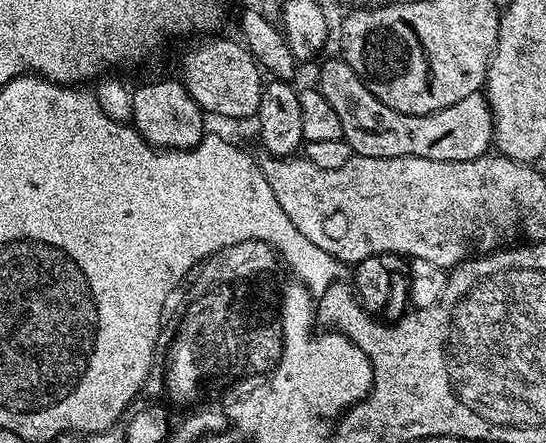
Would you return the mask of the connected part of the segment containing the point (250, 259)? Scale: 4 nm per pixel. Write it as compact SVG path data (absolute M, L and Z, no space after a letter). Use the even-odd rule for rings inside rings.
M252 239L250 241L242 241L239 244L227 245L226 248L211 254L204 263L201 263L196 268L194 272L197 277L196 282L189 286L183 286L180 282L175 286L174 291L170 292L170 298L166 298L165 303L162 304L162 313L159 316L160 331L156 341L156 358L163 360L167 357L168 349L171 348L172 341L175 338L175 330L178 328L182 316L184 316L184 304L186 302L196 298L206 288L214 290L222 285L233 285L245 281L246 279L244 278L248 276L260 273L262 275L268 274L272 268L272 255L275 253L275 247L269 245L268 242Z

